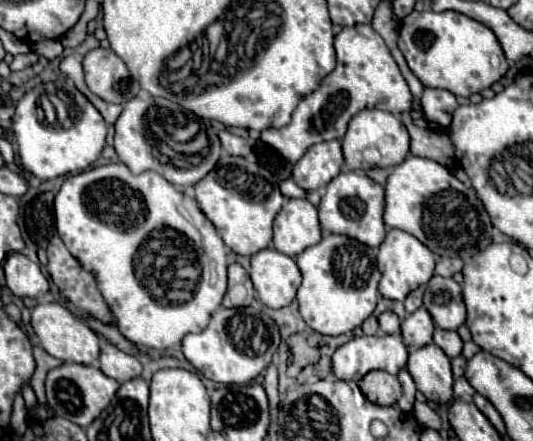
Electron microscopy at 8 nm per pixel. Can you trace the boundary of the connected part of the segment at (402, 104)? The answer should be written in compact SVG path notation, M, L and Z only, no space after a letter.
M370 25L344 27L334 37L334 49L338 55L334 71L320 81L320 87L316 91L298 103L290 125L282 129L262 131L262 141L276 149L290 163L298 163L304 151L316 143L342 139L350 119L362 109L382 109L392 115L412 111L414 95L402 77L394 57L390 55L384 39Z

